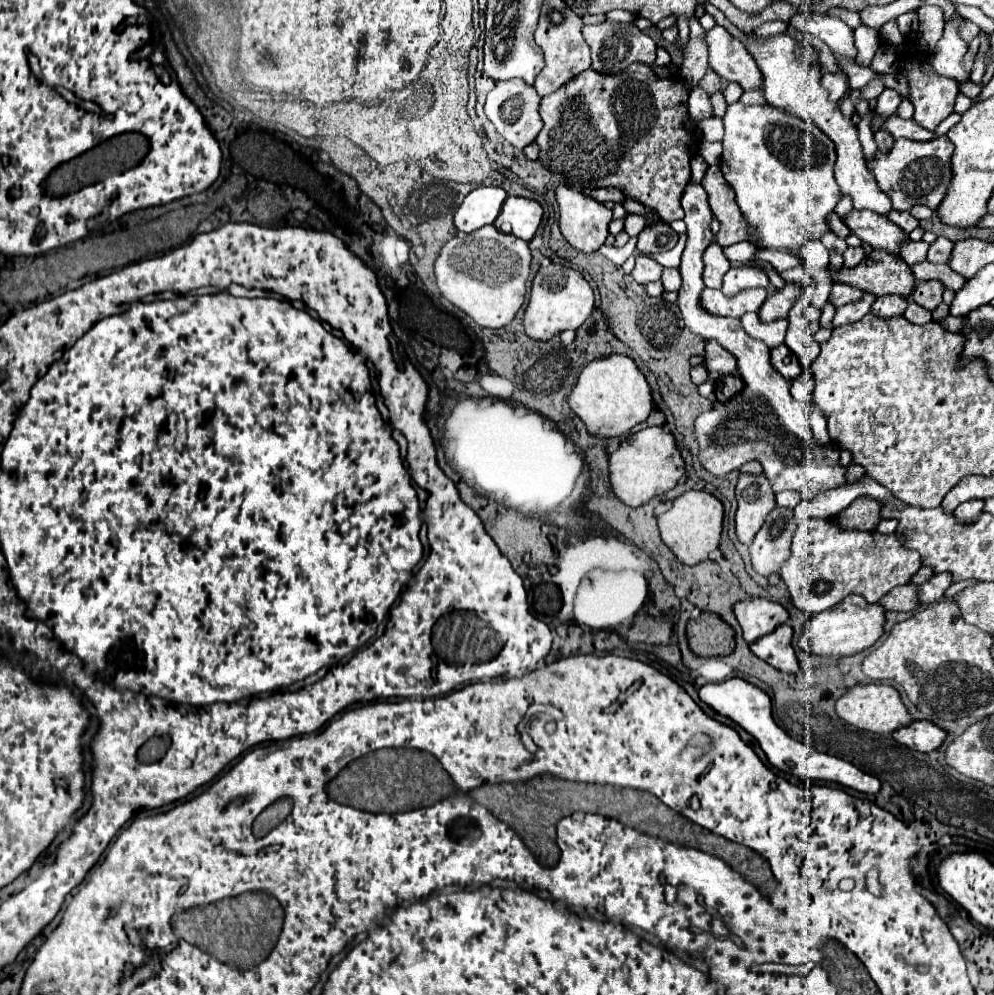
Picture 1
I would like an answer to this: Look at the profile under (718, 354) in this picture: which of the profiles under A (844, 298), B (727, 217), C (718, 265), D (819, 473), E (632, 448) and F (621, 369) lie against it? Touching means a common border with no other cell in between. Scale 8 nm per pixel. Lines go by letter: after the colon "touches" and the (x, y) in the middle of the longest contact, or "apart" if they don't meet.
A: apart
B: apart
C: apart
D: touches (728, 351)
E: apart
F: apart

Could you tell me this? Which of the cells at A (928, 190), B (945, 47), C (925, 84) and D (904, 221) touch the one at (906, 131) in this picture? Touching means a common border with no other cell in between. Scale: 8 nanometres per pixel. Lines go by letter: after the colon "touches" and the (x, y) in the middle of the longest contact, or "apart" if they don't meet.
A: touches (915, 139)
B: apart
C: touches (922, 126)
D: apart

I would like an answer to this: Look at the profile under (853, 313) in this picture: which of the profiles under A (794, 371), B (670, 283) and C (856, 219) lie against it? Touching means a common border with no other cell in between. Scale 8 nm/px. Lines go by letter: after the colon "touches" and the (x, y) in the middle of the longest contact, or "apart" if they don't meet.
A: apart
B: apart
C: apart

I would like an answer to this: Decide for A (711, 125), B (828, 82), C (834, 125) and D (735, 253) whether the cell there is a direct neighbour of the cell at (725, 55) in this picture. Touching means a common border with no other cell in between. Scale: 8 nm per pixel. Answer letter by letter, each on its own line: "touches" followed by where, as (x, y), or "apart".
A: apart
B: apart
C: touches (756, 63)
D: apart

